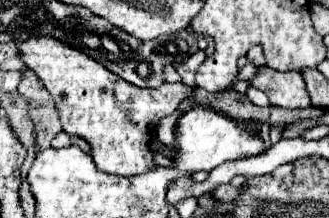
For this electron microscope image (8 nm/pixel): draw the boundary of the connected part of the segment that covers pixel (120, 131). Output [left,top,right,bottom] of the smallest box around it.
[16,36,194,176]

